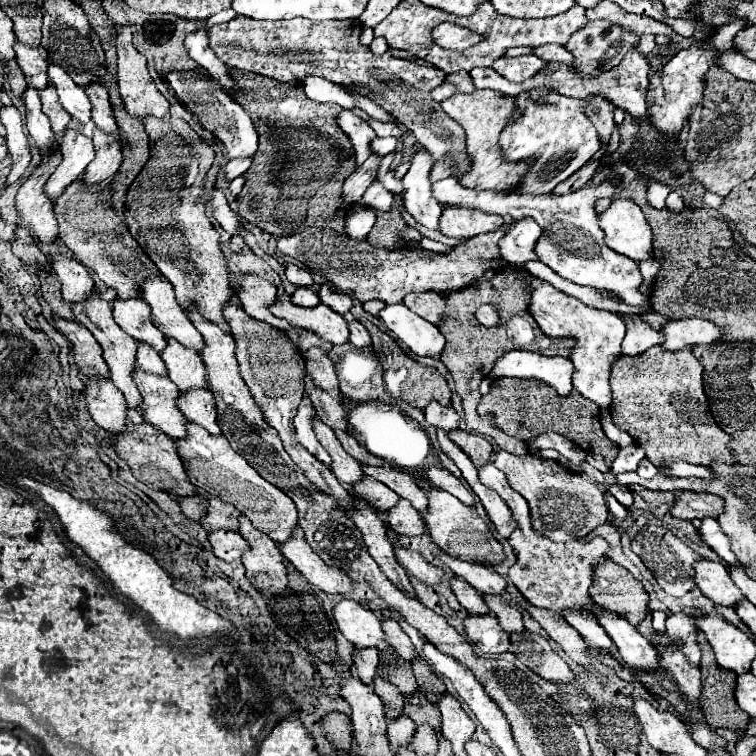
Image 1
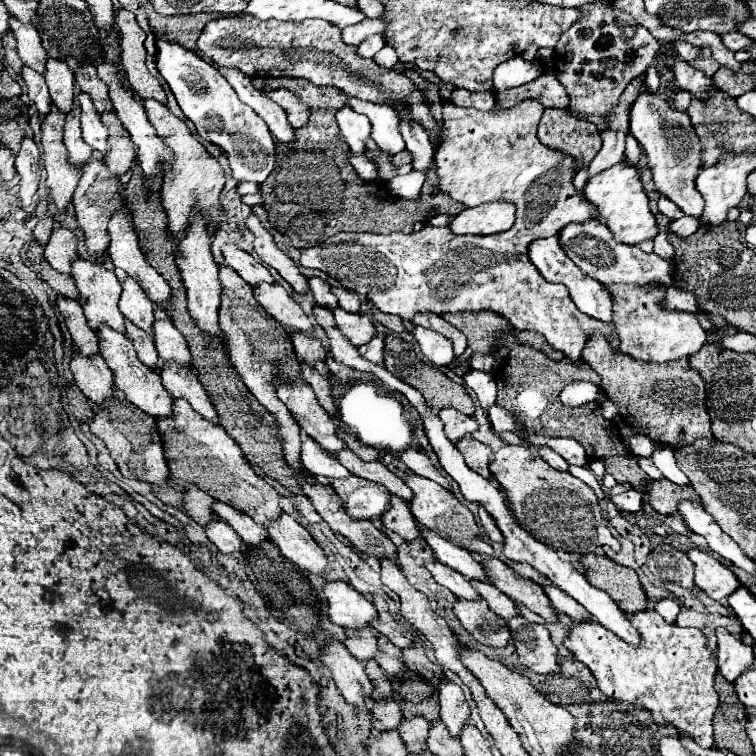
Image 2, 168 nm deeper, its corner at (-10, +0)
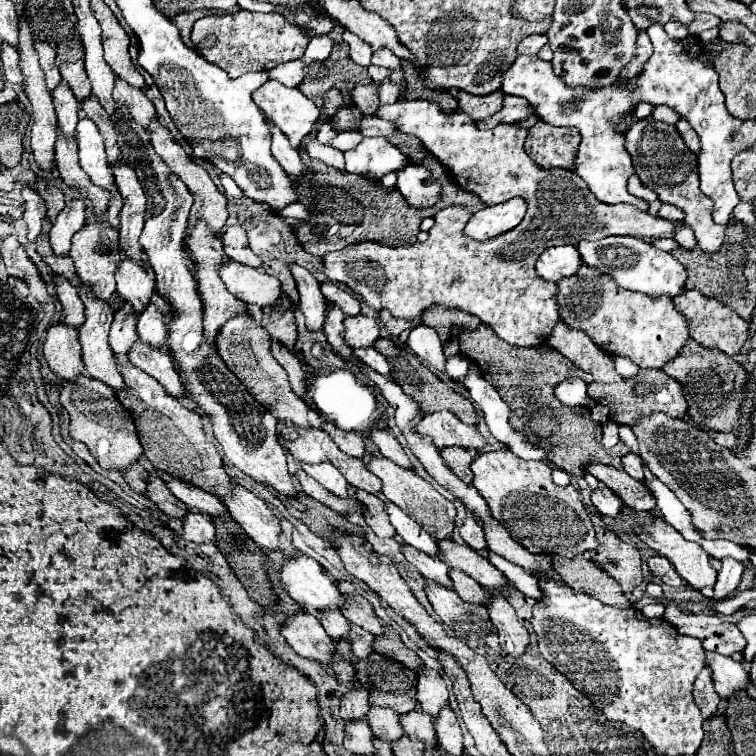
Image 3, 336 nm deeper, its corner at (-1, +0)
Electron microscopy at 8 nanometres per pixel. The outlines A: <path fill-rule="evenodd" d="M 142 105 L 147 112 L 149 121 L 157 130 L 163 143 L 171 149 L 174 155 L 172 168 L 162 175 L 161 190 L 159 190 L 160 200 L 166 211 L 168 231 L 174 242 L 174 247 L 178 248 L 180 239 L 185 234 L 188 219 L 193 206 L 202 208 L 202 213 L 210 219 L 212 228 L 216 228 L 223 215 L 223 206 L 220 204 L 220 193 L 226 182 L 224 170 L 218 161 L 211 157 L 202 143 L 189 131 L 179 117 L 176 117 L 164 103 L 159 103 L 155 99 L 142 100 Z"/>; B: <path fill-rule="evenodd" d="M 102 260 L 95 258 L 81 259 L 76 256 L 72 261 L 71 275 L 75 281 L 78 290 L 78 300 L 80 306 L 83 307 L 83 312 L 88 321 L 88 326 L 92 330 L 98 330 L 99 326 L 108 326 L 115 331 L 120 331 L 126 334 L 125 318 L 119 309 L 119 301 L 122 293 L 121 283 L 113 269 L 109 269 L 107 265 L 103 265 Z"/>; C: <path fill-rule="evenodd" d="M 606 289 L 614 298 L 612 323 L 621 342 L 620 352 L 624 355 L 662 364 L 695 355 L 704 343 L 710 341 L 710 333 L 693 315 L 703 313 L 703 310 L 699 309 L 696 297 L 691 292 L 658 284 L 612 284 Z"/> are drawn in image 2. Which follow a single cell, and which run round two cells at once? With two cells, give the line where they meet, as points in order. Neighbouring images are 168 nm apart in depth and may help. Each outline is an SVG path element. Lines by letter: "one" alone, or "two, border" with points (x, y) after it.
A: one
B: one
C: two, border (666, 288), (662, 303), (667, 308), (688, 311), (692, 314)

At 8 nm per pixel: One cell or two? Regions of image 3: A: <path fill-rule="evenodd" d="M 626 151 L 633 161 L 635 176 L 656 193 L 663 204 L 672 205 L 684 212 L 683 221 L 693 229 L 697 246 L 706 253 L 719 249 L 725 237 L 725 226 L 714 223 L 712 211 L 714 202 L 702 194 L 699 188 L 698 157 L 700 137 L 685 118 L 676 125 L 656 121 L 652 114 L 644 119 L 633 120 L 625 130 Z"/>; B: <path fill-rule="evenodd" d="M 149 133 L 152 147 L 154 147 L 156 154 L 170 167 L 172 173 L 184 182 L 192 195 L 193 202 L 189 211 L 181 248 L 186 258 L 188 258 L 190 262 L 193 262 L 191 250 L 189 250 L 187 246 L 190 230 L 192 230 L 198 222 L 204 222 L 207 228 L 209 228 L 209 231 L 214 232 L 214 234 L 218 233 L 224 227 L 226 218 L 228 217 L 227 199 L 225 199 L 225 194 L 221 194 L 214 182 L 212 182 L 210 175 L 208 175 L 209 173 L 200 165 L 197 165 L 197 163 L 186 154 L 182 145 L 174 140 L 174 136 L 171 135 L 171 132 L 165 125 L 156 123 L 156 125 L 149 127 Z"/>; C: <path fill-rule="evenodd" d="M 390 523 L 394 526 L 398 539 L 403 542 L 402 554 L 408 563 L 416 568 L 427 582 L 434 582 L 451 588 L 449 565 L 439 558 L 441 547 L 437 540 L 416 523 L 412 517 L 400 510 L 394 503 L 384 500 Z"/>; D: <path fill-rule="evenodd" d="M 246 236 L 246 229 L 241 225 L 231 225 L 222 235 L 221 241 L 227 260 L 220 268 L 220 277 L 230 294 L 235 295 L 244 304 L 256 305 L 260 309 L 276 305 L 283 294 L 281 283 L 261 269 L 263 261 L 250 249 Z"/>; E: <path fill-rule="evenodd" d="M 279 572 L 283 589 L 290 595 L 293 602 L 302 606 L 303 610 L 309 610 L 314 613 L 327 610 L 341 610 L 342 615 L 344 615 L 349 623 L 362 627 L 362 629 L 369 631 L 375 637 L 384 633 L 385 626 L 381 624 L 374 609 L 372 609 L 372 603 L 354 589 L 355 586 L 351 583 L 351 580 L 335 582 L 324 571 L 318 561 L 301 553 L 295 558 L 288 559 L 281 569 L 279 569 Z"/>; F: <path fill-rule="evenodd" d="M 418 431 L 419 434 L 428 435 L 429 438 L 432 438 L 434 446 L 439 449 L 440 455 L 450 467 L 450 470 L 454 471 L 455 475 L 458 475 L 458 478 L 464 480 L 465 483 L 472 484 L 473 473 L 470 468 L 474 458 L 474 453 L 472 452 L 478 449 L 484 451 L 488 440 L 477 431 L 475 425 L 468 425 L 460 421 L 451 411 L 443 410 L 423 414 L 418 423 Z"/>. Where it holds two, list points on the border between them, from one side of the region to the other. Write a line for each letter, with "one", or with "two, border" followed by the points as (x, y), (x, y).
A: two, border (675, 126), (685, 144), (696, 154)
B: one
C: two, border (403, 544), (407, 543), (431, 557), (438, 558)
D: two, border (227, 258), (240, 262), (243, 265), (260, 269)
E: two, border (337, 582), (338, 590), (346, 599), (346, 604), (341, 609)
F: two, border (439, 449), (443, 446), (456, 445), (464, 446), (472, 451)

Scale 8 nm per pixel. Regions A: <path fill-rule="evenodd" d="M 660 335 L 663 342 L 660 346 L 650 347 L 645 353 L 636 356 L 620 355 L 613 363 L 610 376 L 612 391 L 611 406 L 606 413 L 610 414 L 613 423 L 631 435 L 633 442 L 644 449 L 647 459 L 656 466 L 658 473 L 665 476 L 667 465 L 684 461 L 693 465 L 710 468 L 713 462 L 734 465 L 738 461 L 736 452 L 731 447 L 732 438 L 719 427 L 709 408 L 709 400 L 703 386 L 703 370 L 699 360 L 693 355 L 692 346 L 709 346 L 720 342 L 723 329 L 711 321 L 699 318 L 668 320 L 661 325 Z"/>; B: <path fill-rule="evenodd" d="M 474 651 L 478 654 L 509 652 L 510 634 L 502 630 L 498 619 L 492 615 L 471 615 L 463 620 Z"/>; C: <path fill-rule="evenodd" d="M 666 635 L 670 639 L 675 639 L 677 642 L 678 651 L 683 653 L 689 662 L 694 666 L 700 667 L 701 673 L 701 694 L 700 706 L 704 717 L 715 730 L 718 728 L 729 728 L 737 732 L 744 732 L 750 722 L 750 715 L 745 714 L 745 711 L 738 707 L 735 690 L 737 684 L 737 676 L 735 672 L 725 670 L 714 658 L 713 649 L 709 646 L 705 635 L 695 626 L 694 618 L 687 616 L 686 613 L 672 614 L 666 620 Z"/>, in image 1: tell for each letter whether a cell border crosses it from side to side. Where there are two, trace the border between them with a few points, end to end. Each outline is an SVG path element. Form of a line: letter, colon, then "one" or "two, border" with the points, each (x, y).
A: two, border (660, 346), (668, 350), (678, 349), (682, 346), (691, 347)
B: one
C: two, border (698, 630), (696, 642), (701, 654), (699, 665)

